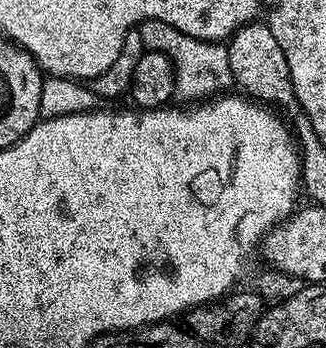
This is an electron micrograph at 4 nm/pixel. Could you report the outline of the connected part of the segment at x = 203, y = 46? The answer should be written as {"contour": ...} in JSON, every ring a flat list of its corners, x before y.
{"contour":[[145,21,142,25,138,26,137,31,141,35,141,39,143,40,143,48,147,51,154,51,157,53,164,53,166,57,171,58,171,62,173,63,173,67,175,68,175,91,176,94,181,98,184,97,184,102,187,103,195,103,200,99,210,99,216,95,222,94,224,91,230,90,227,88,232,88,233,82,231,78,231,73,229,69,229,55,227,54,227,46,226,44,217,42,217,41,202,41,201,39,195,39,193,35,185,35,181,31,177,31,173,27,169,27,169,23,161,23,160,21]]}

